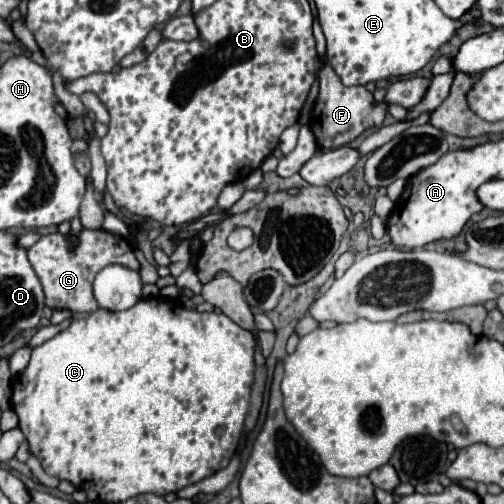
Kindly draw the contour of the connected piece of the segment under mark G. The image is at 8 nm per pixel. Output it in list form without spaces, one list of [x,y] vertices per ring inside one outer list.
[[[83,230],[79,246],[71,252],[69,242],[63,234],[53,232],[47,236],[41,236],[29,250],[27,258],[41,280],[45,304],[53,310],[67,308],[71,312],[95,312],[97,300],[93,296],[93,280],[99,270],[103,270],[109,264],[121,264],[131,270],[139,268],[139,262],[133,254],[133,248],[129,242],[117,234],[111,234],[107,230]]]

